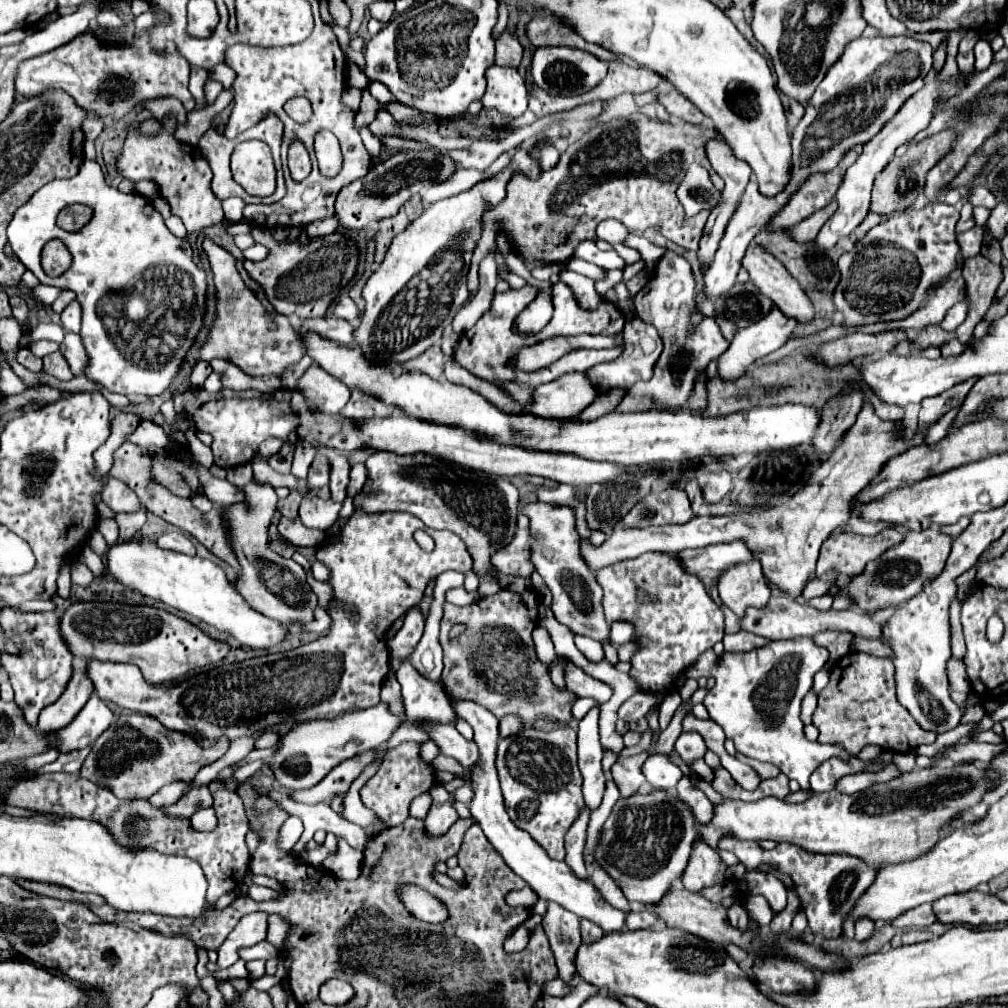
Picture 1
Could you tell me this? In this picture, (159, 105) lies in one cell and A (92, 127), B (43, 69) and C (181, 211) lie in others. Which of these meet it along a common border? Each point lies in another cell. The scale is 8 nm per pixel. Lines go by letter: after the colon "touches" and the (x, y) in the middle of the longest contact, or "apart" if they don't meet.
A: apart
B: touches (168, 96)
C: touches (170, 112)

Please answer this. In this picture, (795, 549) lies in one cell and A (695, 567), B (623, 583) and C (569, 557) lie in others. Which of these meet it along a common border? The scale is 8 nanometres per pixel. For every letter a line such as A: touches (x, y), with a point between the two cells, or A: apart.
A: touches (722, 543)
B: touches (635, 557)
C: touches (582, 557)

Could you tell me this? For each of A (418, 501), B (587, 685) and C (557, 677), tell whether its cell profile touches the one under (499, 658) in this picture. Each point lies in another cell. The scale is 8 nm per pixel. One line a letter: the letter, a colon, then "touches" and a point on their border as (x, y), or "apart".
A: touches (490, 595)
B: touches (572, 692)
C: touches (553, 683)

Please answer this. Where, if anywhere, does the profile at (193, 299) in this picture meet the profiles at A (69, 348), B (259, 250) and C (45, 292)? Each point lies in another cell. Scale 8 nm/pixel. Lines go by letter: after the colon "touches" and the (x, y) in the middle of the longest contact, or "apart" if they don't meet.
A: touches (85, 351)
B: apart
C: touches (53, 285)

